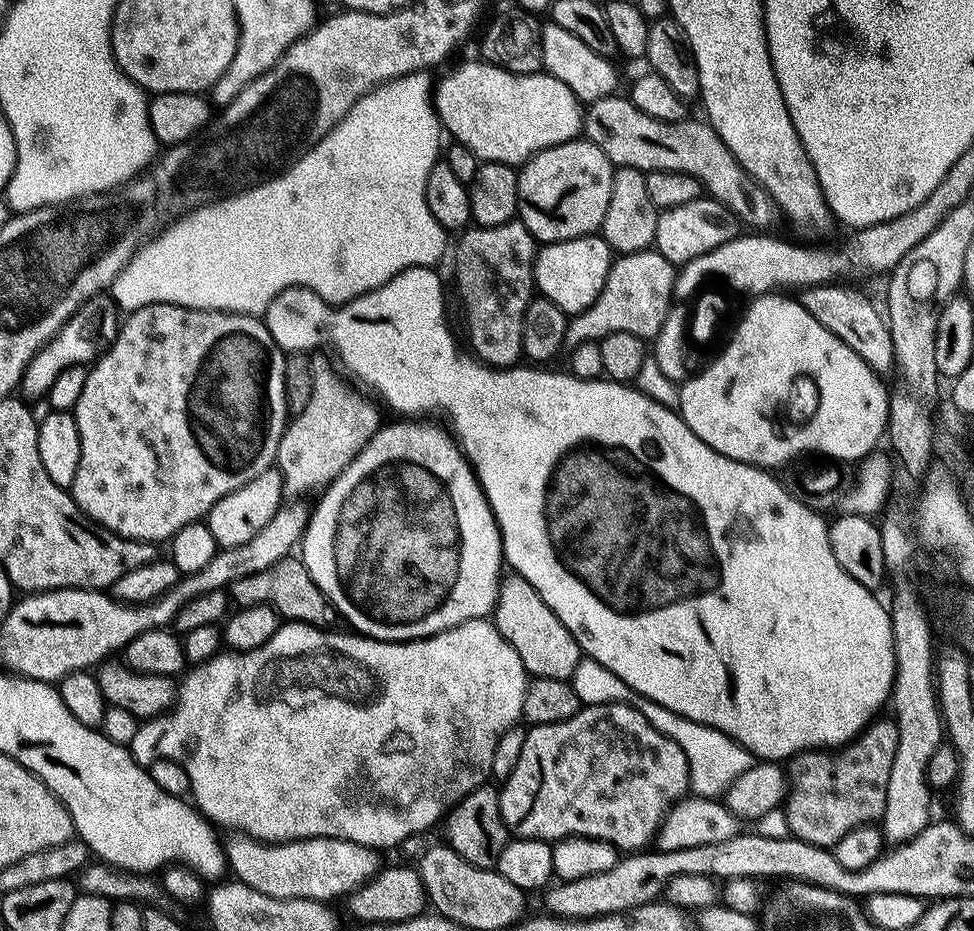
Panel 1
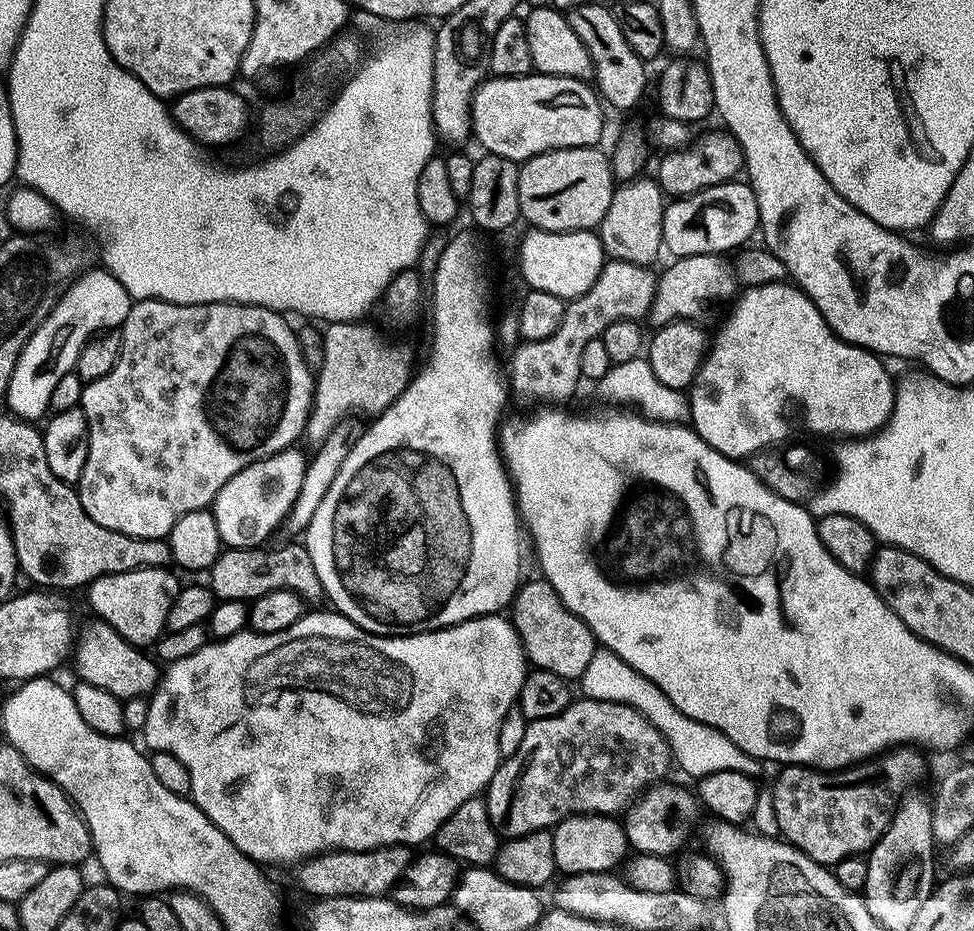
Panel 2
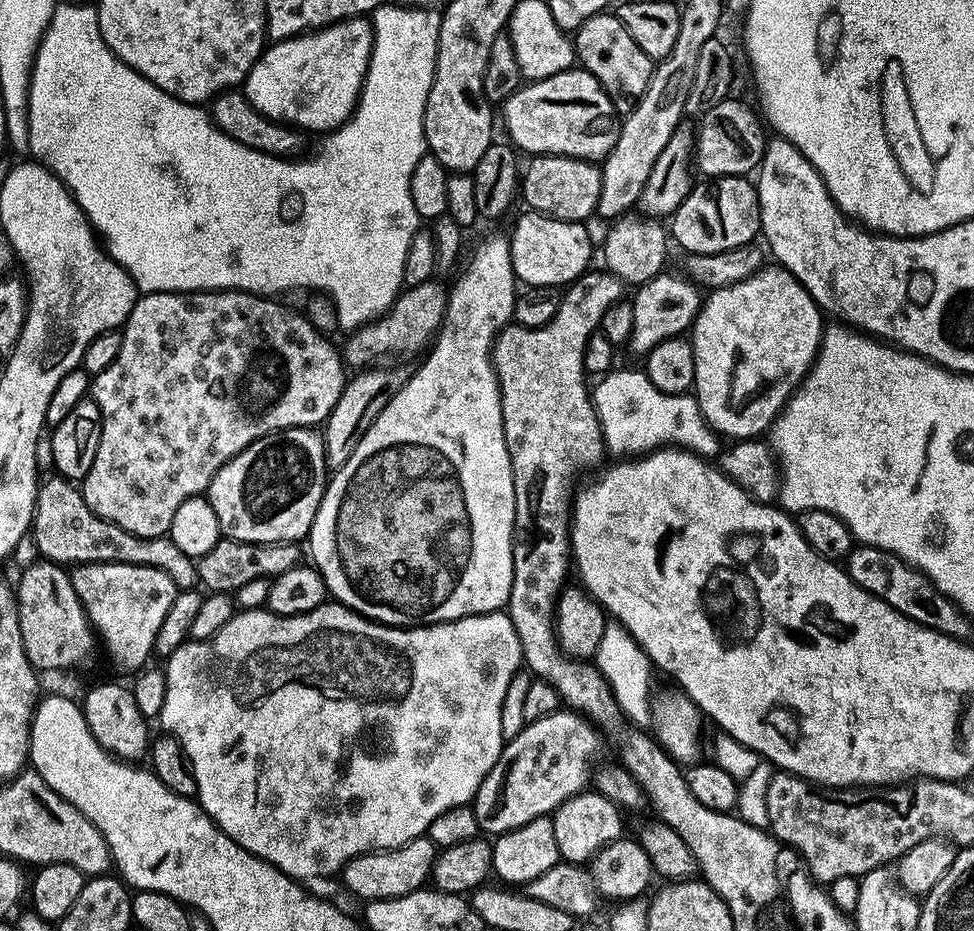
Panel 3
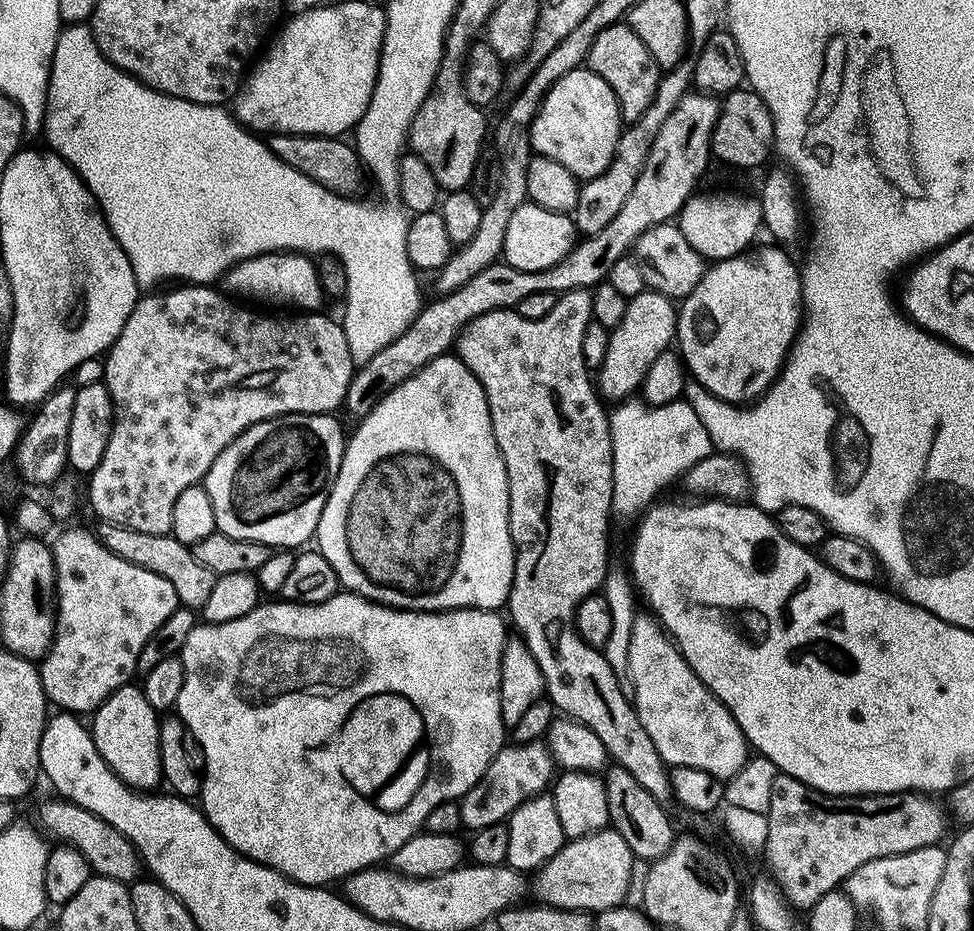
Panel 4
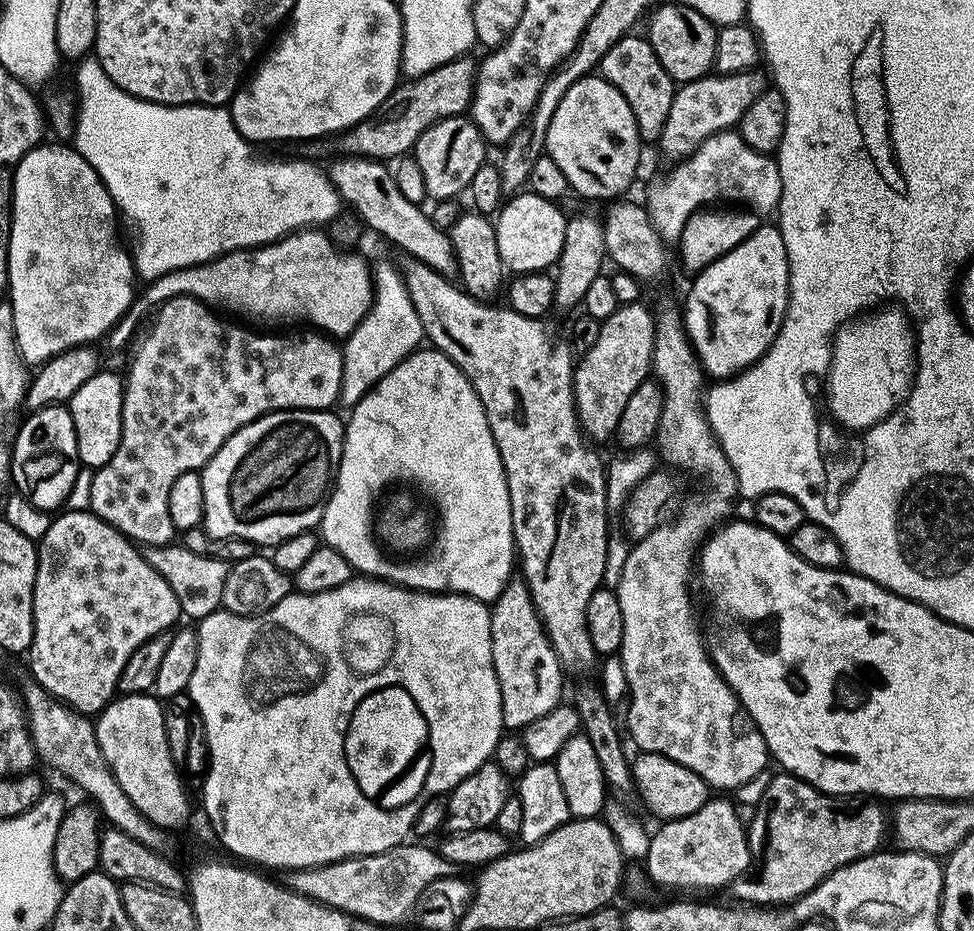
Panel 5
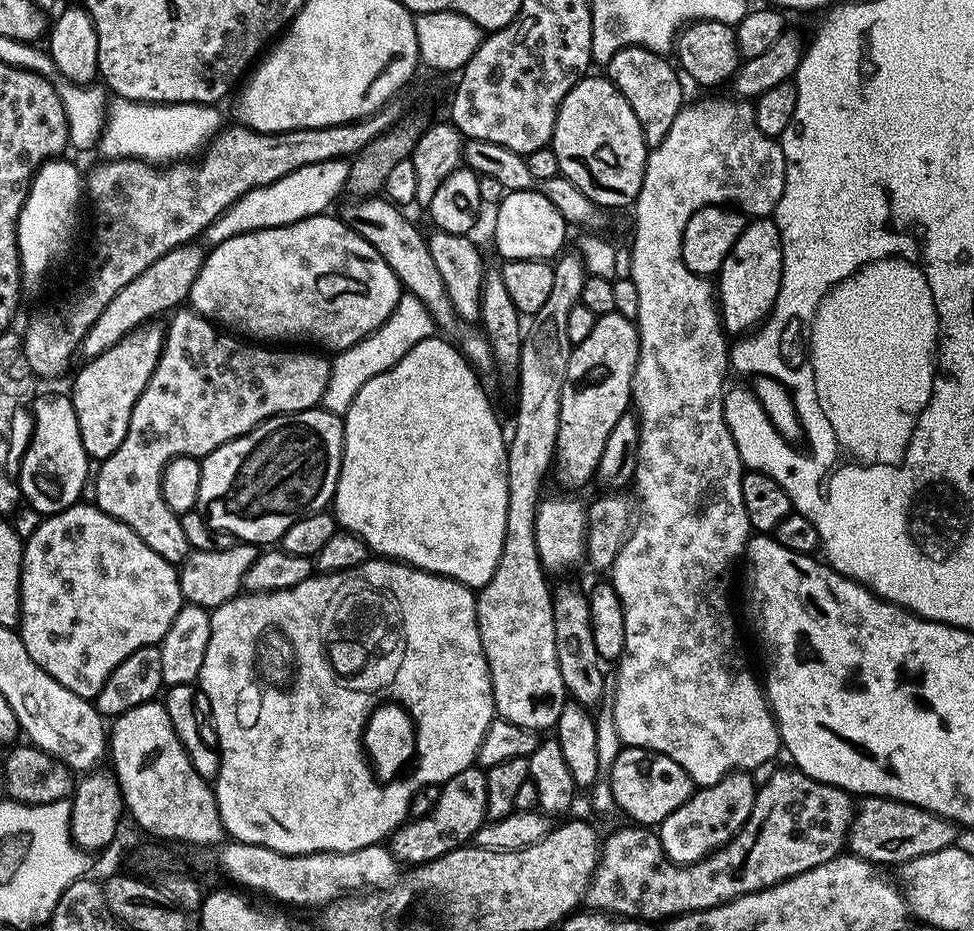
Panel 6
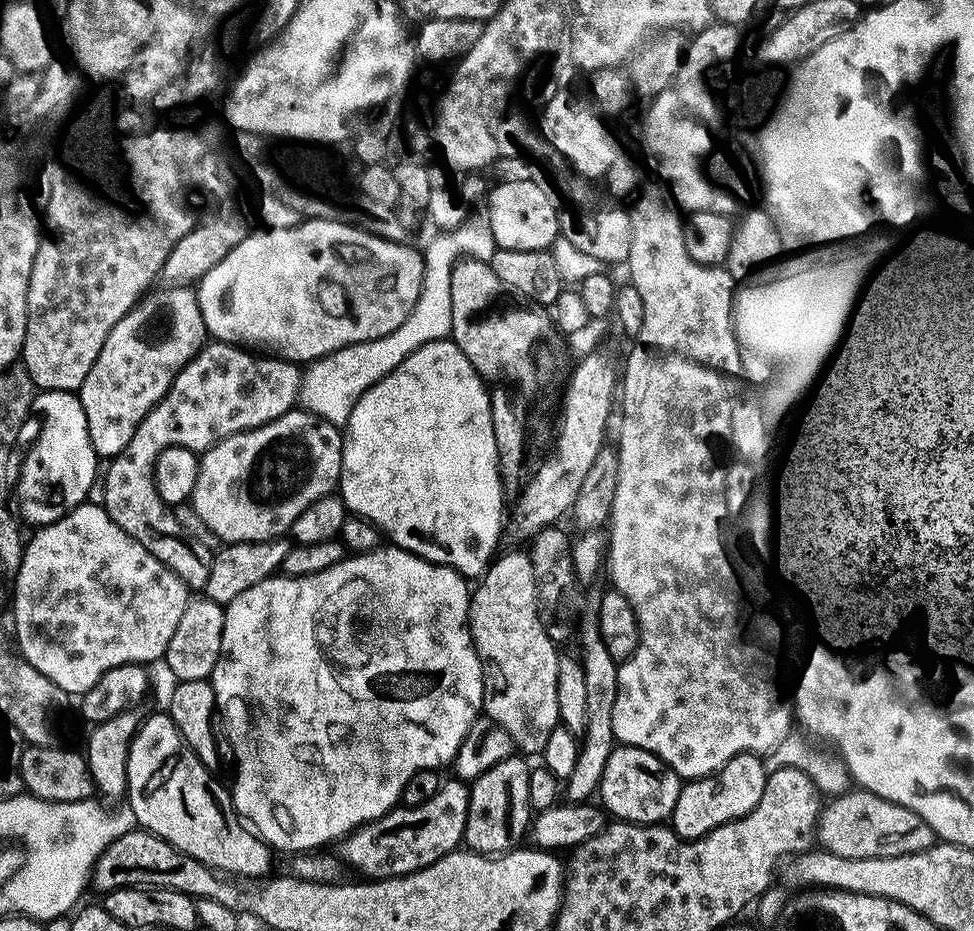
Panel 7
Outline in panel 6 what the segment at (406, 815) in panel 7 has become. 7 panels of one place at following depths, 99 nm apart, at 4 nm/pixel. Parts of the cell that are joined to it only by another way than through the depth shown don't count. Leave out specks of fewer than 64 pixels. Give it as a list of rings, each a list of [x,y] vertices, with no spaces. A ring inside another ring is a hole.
[[[473,766],[454,774],[440,788],[440,797],[435,806],[417,820],[409,819],[400,825],[390,837],[390,851],[401,865],[419,866],[429,864],[434,858],[450,850],[467,845],[475,837],[477,830],[486,822],[486,772]]]

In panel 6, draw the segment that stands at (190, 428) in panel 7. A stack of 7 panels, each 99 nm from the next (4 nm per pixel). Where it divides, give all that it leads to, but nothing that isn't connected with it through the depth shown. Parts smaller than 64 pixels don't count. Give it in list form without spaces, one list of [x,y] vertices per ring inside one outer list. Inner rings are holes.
[[[188,306],[173,311],[170,319],[172,321],[166,324],[164,349],[158,358],[158,366],[150,378],[146,390],[142,390],[142,394],[138,398],[138,402],[134,404],[134,410],[130,414],[130,430],[126,430],[126,438],[122,438],[122,446],[118,446],[118,450],[114,450],[114,454],[110,454],[110,458],[106,458],[99,465],[100,473],[97,476],[95,473],[94,484],[96,480],[96,497],[94,497],[94,503],[97,508],[102,509],[106,514],[110,514],[118,522],[130,526],[130,530],[134,530],[134,534],[138,534],[138,538],[142,538],[142,542],[146,542],[146,546],[150,546],[150,550],[154,550],[154,554],[162,554],[162,558],[166,558],[166,562],[179,566],[188,557],[190,549],[186,542],[186,533],[182,530],[182,522],[178,513],[170,510],[170,506],[166,506],[166,498],[162,498],[162,474],[164,473],[165,466],[176,456],[206,457],[218,446],[222,446],[226,442],[230,442],[234,438],[246,434],[251,428],[257,428],[263,420],[268,420],[272,416],[278,416],[286,412],[301,412],[307,408],[317,407],[324,399],[324,391],[332,377],[332,366],[327,359],[324,361],[319,356],[319,354],[321,355],[319,351],[316,351],[317,353],[287,352],[284,346],[265,346],[263,343],[249,342],[244,338],[237,338],[238,340],[235,340],[234,337],[227,336],[229,334],[227,331],[221,330],[213,321],[200,316],[198,312],[193,311]]]

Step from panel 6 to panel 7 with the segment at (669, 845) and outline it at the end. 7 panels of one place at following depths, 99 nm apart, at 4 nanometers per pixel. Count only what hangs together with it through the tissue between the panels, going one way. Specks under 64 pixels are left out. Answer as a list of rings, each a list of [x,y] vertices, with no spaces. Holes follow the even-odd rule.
[[[743,752],[730,758],[730,762],[712,775],[681,783],[678,802],[674,802],[670,817],[672,831],[678,833],[681,840],[697,840],[726,822],[750,814],[750,810],[758,806],[762,790],[766,790],[768,774],[769,771],[763,768],[763,759],[757,753]]]

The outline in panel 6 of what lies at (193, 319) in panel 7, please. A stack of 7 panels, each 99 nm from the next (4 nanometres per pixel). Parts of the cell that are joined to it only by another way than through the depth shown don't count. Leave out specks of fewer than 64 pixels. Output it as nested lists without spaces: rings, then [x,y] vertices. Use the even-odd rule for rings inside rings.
[[[159,323],[141,324],[110,346],[110,350],[89,359],[88,365],[77,374],[72,384],[70,399],[78,418],[82,446],[93,461],[103,462],[110,458],[110,454],[122,446],[126,430],[130,430],[130,414],[134,404],[138,402],[142,390],[146,390],[164,349],[165,329],[156,324]]]

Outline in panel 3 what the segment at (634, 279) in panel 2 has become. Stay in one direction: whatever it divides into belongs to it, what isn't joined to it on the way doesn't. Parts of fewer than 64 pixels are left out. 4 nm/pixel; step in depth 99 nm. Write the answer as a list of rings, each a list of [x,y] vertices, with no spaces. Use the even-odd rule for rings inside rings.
[[[589,270],[575,281],[563,293],[560,305],[558,306],[558,314],[554,314],[554,318],[550,318],[550,322],[546,322],[546,326],[541,328],[524,328],[521,324],[512,322],[508,327],[504,328],[497,334],[495,340],[492,342],[492,369],[496,371],[496,381],[500,387],[500,401],[502,402],[502,430],[506,438],[506,446],[510,454],[510,462],[512,463],[512,477],[514,478],[514,506],[516,507],[516,528],[512,531],[512,561],[514,562],[514,574],[512,575],[512,585],[510,586],[510,598],[506,605],[508,617],[514,622],[514,630],[518,634],[518,642],[520,649],[524,651],[523,663],[526,665],[527,671],[533,677],[550,682],[550,686],[554,686],[554,690],[558,690],[561,701],[571,711],[579,712],[581,716],[588,717],[597,729],[605,730],[604,728],[616,728],[622,721],[622,713],[618,702],[614,698],[614,694],[610,690],[600,671],[596,669],[595,663],[577,660],[571,656],[565,656],[560,651],[559,643],[556,639],[556,626],[554,617],[556,614],[556,601],[565,587],[568,572],[570,576],[570,501],[573,499],[573,489],[568,489],[572,484],[572,479],[575,478],[579,472],[584,472],[587,468],[592,468],[599,462],[603,456],[606,456],[606,449],[604,447],[604,435],[600,429],[600,419],[596,413],[596,407],[592,405],[592,398],[590,395],[590,384],[586,379],[584,370],[584,351],[586,350],[586,342],[592,335],[599,329],[602,322],[602,314],[606,314],[606,310],[610,310],[610,306],[617,304],[619,300],[625,299],[626,285],[624,281],[619,280],[613,272],[607,270]]]

